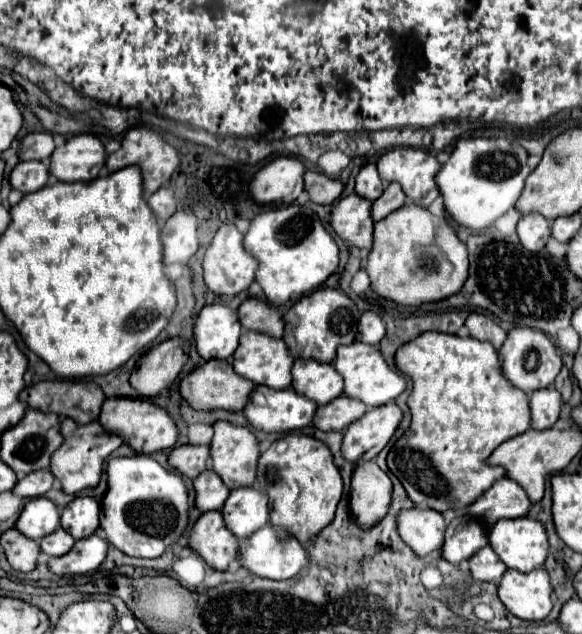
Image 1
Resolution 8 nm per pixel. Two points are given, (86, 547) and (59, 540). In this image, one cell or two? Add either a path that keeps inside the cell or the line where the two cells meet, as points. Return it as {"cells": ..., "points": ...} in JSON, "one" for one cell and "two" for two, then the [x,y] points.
{"cells":"two","points":[[48,558],[63,556],[63,554],[70,552],[71,548],[73,548],[76,541]]}

